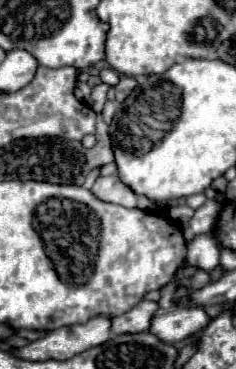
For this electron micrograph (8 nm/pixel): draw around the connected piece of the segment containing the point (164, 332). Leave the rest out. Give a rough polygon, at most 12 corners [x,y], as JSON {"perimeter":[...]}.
{"perimeter":[[172,279],[160,289],[164,313],[150,331],[166,343],[184,341],[210,323],[204,309],[172,305],[186,281]]}

